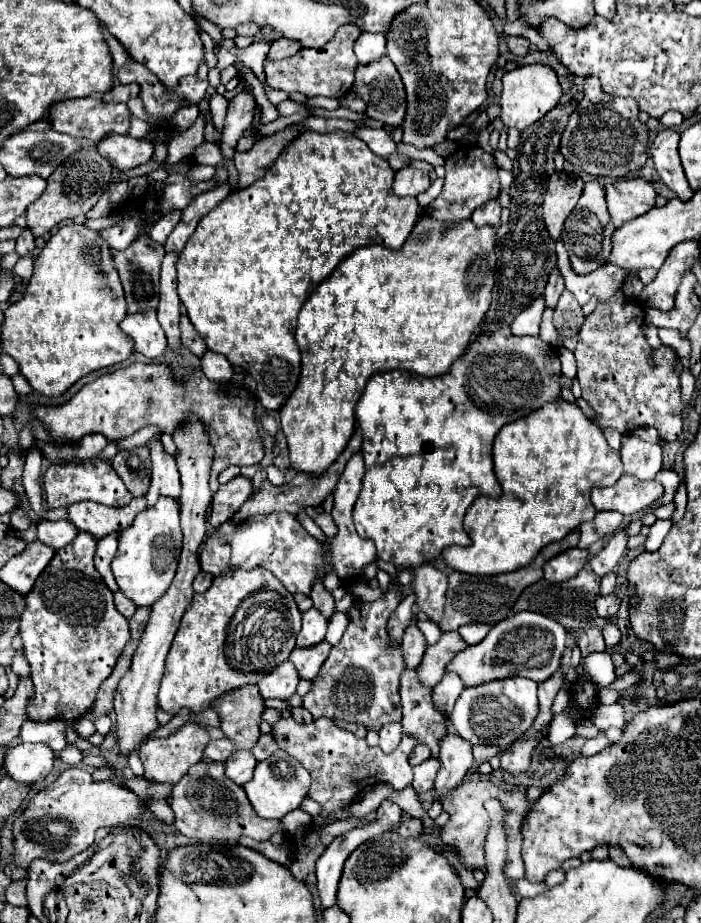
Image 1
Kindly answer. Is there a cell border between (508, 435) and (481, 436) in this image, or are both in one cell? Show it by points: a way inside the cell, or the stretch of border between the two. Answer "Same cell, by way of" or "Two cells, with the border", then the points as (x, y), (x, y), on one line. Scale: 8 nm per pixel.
Two cells, with the border (502, 490), (495, 476), (492, 457), (493, 442), (497, 432), (505, 424), (520, 420), (527, 416), (527, 414), (537, 411), (545, 404), (552, 402)

